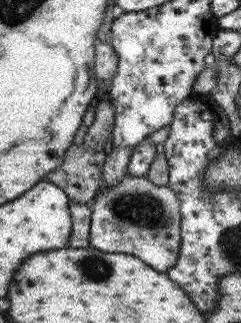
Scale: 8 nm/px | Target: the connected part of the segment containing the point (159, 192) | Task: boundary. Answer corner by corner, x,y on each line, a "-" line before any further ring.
127,173
120,183
104,189
91,205
89,242
100,251
128,253
144,259
156,271
168,271
180,255
183,229
183,207
176,191
168,185
150,183
148,175

